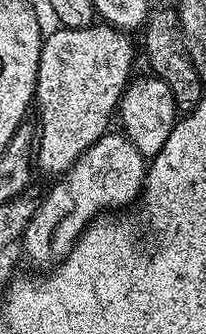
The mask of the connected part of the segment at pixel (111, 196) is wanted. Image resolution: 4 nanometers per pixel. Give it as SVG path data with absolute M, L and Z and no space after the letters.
M108 130L89 150L82 152L73 162L73 166L62 176L54 181L55 184L39 201L39 208L33 214L27 229L23 231L21 245L23 252L41 270L50 269L52 266L61 264L65 257L73 250L73 246L79 241L79 235L85 231L96 216L110 213L112 210L123 210L134 205L143 190L143 179L147 177L148 161L133 146L133 142L122 131Z

